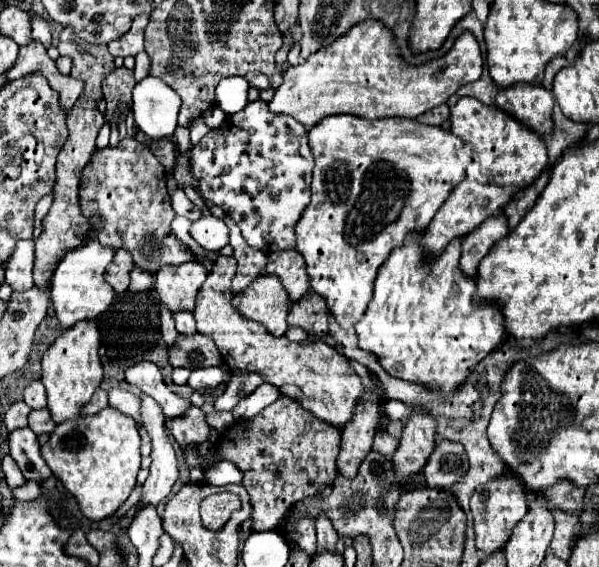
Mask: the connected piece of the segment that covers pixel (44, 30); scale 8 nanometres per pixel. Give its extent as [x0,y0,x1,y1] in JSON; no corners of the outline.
[32,17,50,49]

